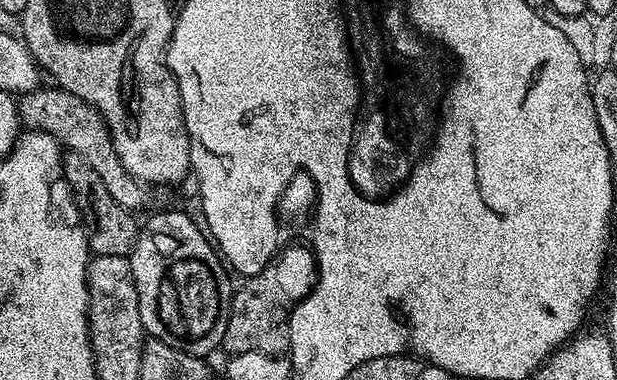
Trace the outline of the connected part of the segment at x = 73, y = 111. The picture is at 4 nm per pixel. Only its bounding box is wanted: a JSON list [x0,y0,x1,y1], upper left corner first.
[19,87,145,211]

